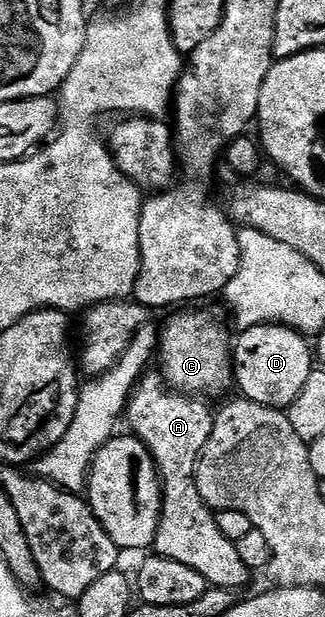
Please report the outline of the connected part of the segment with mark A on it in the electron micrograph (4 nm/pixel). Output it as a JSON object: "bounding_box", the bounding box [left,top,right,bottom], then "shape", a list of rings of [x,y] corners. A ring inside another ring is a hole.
{"bounding_box":[125,371,253,590],"shape":[[[148,371],[140,376],[139,383],[135,385],[131,399],[127,402],[125,420],[131,423],[130,431],[151,452],[155,459],[155,469],[159,471],[159,482],[163,485],[163,509],[159,515],[159,525],[155,535],[153,552],[156,556],[164,556],[173,562],[182,562],[197,570],[201,578],[207,580],[212,588],[230,588],[240,590],[247,584],[247,579],[253,576],[252,569],[241,562],[240,556],[235,549],[235,541],[225,538],[221,530],[217,530],[215,512],[201,498],[195,481],[195,471],[199,465],[199,455],[205,450],[205,442],[209,442],[209,434],[215,425],[216,413],[206,399],[196,398],[194,395],[184,395],[174,391],[164,381],[164,377],[157,371]]]}

